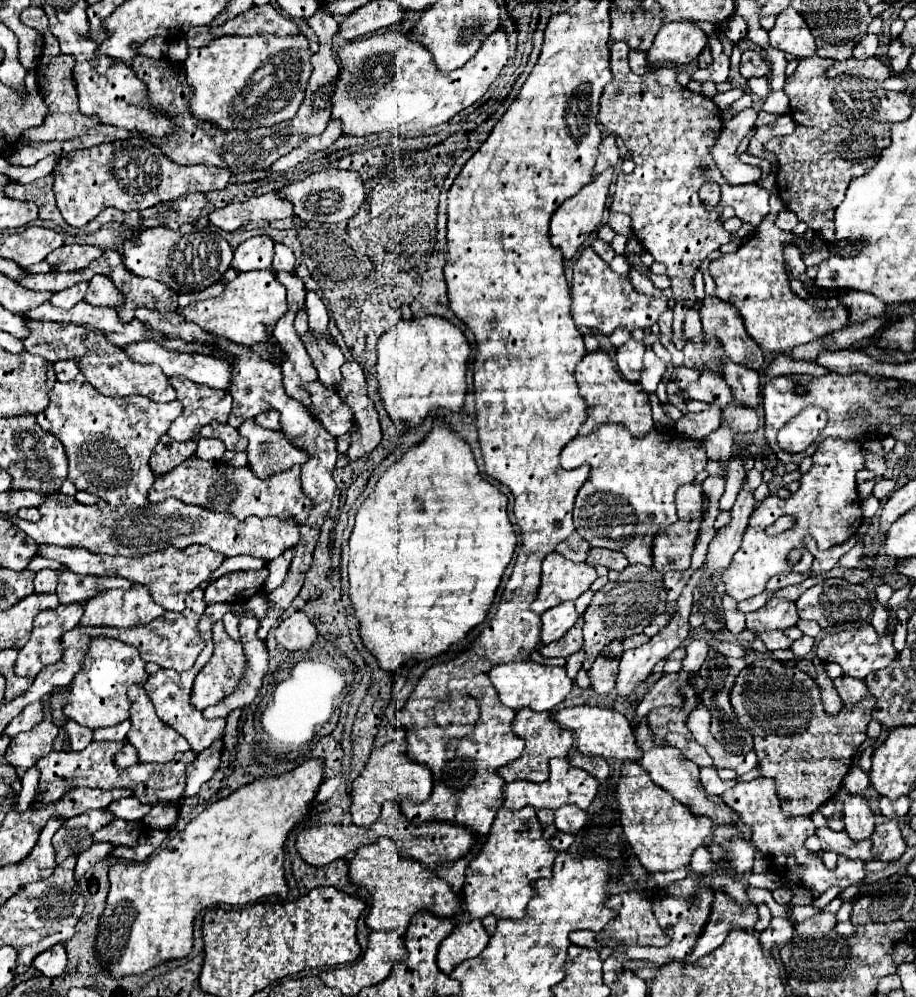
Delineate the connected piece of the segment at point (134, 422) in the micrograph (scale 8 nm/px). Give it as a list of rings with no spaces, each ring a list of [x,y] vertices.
[[[82,374],[76,376],[74,382],[62,384],[56,382],[54,390],[50,392],[50,406],[36,416],[36,422],[50,434],[54,434],[66,450],[68,462],[70,462],[70,482],[84,492],[96,494],[102,500],[106,500],[112,506],[120,504],[148,504],[148,490],[154,484],[154,474],[150,474],[148,458],[162,434],[170,428],[170,424],[182,414],[182,404],[178,400],[172,402],[154,402],[146,396],[130,396],[130,398],[108,398],[98,394],[90,382]]]

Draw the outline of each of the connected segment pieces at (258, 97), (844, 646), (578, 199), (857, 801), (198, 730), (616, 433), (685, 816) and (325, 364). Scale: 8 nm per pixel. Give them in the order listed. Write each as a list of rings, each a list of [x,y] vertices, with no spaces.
[[[304,34],[278,36],[222,36],[202,48],[188,48],[184,62],[188,84],[194,88],[190,112],[196,118],[216,122],[224,130],[252,130],[292,118],[312,74],[308,38]]]
[[[862,626],[858,630],[822,634],[816,646],[816,656],[824,658],[826,662],[838,662],[846,676],[866,678],[870,672],[886,668],[898,656],[898,652],[892,646],[892,636],[880,636],[872,626]]]
[[[606,170],[602,174],[598,174],[592,182],[588,182],[578,194],[574,194],[572,198],[568,198],[554,214],[550,220],[550,240],[554,246],[558,246],[564,252],[564,258],[572,258],[574,252],[584,244],[584,240],[598,228],[598,224],[602,222],[602,214],[606,208],[606,198],[608,198],[608,190],[610,190],[610,182],[612,182],[612,174],[614,170]]]
[[[838,792],[834,800],[844,806],[844,822],[848,836],[856,842],[870,838],[876,824],[868,800],[860,794],[850,794],[850,792]]]
[[[216,602],[214,606],[206,606],[200,622],[198,622],[198,632],[202,634],[202,640],[204,640],[204,648],[202,648],[202,654],[196,658],[194,666],[186,672],[176,672],[176,670],[166,670],[166,668],[160,668],[156,674],[148,676],[146,684],[144,684],[144,690],[148,692],[154,708],[156,708],[156,714],[162,722],[166,722],[168,726],[172,726],[178,734],[182,734],[188,744],[192,746],[194,752],[202,752],[206,750],[208,746],[212,746],[214,738],[220,738],[224,734],[224,726],[226,726],[226,720],[218,718],[218,720],[206,720],[202,716],[202,712],[198,712],[194,706],[190,706],[190,690],[192,690],[192,684],[194,684],[194,678],[196,674],[202,670],[202,666],[210,660],[212,656],[212,624],[216,620],[220,620],[224,616],[224,612],[232,610],[232,604],[226,604],[226,602]]]
[[[602,424],[588,436],[576,436],[560,452],[560,464],[564,468],[578,468],[590,464],[590,478],[584,482],[574,504],[574,526],[576,532],[590,542],[590,546],[600,546],[608,550],[624,552],[630,564],[652,566],[652,542],[654,534],[676,522],[674,494],[680,486],[694,482],[696,474],[704,470],[708,462],[706,448],[702,442],[688,442],[668,432],[652,430],[644,438],[634,438],[624,426]]]
[[[632,762],[618,782],[620,822],[626,840],[648,872],[670,872],[686,868],[696,848],[704,846],[712,836],[712,822],[706,816],[696,816],[688,806],[682,806],[666,790],[656,786],[638,762]]]
[[[306,308],[298,310],[296,322],[294,322],[296,334],[302,338],[306,352],[310,354],[314,368],[318,370],[318,380],[326,386],[326,388],[334,388],[338,390],[338,382],[342,380],[340,374],[340,366],[346,362],[342,350],[336,346],[336,342],[332,342],[328,338],[316,338],[312,335],[312,330],[308,326],[308,314]]]

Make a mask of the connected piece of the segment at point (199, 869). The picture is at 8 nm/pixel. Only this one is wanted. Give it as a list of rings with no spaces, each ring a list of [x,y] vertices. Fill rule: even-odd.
[[[324,758],[306,760],[298,768],[278,776],[262,776],[234,790],[224,800],[210,804],[152,858],[132,864],[114,864],[110,868],[108,904],[96,938],[100,962],[106,970],[120,978],[142,974],[172,958],[188,956],[194,944],[194,920],[204,908],[214,904],[250,904],[268,896],[284,898],[288,894],[288,882],[284,878],[284,842],[298,822],[308,818],[312,810],[318,810],[314,798],[322,780]]]

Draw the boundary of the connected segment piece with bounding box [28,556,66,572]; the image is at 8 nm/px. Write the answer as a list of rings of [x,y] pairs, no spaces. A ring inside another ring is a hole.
[[[34,556],[34,558],[30,560],[30,566],[28,566],[28,570],[32,570],[32,572],[38,572],[38,570],[42,570],[42,568],[52,568],[52,570],[58,570],[58,568],[66,568],[66,566],[64,566],[64,564],[60,564],[60,562],[56,562],[56,560],[46,560],[46,558]]]

